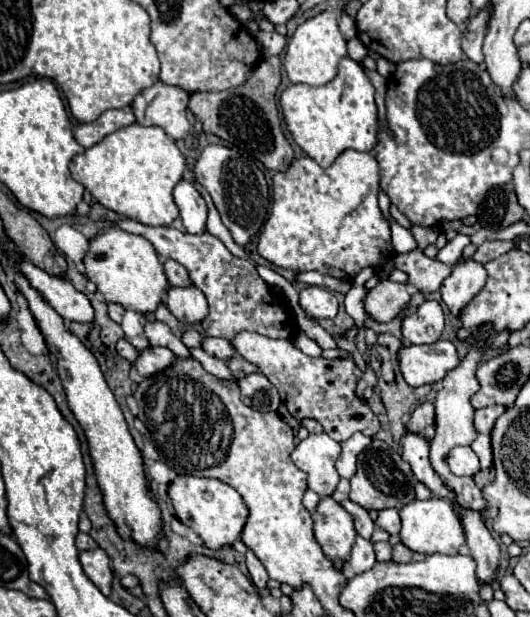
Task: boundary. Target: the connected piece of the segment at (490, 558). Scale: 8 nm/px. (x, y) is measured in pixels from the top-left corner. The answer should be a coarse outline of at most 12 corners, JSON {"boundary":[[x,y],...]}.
{"boundary":[[462,510],[480,584],[498,588],[500,548],[480,514]]}

